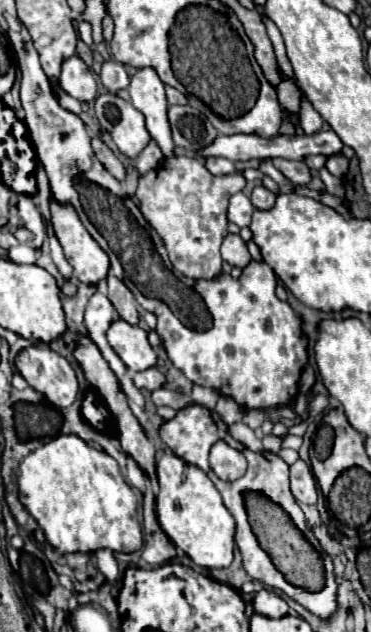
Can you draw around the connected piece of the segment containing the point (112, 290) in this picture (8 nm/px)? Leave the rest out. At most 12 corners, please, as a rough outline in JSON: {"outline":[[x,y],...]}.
{"outline":[[107,278],[109,300],[119,318],[137,326],[139,310],[131,290]]}

